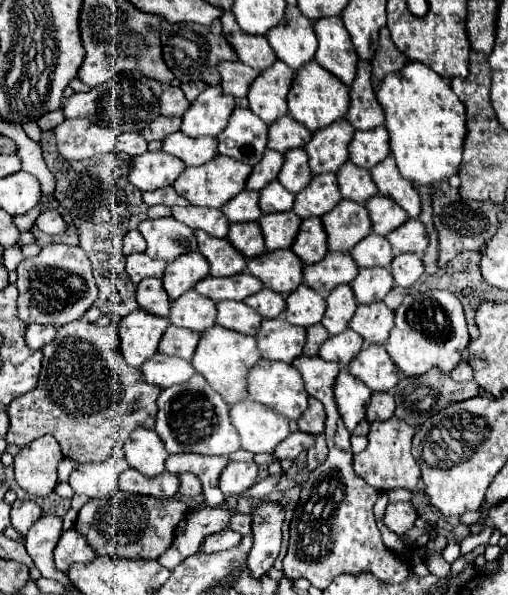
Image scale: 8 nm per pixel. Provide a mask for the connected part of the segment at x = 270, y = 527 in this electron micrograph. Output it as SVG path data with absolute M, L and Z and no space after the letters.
M263 502L253 510L253 546L247 554L247 568L253 578L263 578L273 566L281 548L283 510L279 504Z

